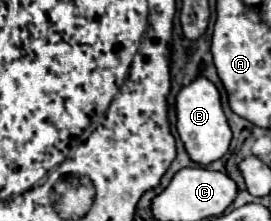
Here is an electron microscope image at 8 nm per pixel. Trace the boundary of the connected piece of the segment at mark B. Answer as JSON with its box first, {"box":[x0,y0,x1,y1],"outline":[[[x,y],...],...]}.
{"box":[175,76,231,166],"outline":[[[201,76],[179,90],[175,98],[175,114],[177,114],[177,134],[193,162],[207,166],[209,162],[219,160],[227,152],[231,142],[231,128],[221,108],[219,90],[207,78]]]}

